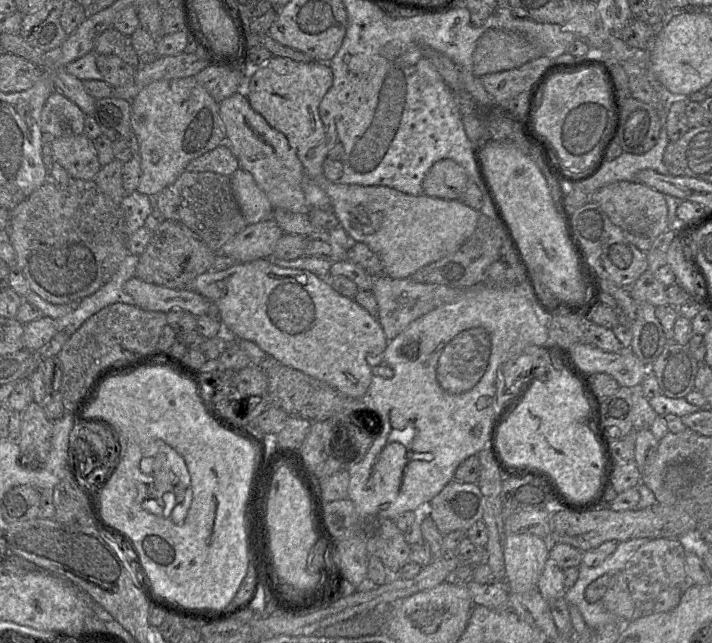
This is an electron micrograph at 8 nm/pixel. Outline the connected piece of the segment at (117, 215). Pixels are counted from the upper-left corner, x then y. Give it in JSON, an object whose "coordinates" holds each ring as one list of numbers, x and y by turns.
{"coordinates":[[70,179,66,189,58,189,53,182,47,181,31,195,26,197,9,213,9,224,6,231,10,242,17,255,17,267,21,270,27,279,31,292,38,294,41,298,54,305,65,305,73,302,81,302,85,298,93,295,108,283,120,263,125,259,128,253,128,229,123,209,120,204,114,203,111,198,105,195,96,185,94,180]]}

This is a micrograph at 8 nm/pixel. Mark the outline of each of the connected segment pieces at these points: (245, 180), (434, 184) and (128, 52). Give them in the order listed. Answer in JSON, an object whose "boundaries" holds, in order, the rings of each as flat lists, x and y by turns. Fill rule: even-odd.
{"boundaries":[[[237,169,230,176,230,182,247,224,271,218,274,208,249,172]],[[452,159,435,162,422,181,423,194,448,200,458,200,469,183,465,169]],[[115,28,104,30,95,39,93,52,96,55,116,55,137,69,142,65,131,43,130,36,120,33]]]}

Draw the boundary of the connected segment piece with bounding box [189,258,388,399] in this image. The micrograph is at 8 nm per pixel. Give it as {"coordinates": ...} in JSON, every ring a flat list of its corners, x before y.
{"coordinates":[[271,259,236,263,225,271,209,270,198,276,189,287,219,309,223,334,234,340,247,340,282,365,321,380,351,399,363,398,370,386,370,362,379,359,388,340,378,321,354,299,337,293,328,278,302,269,282,268]]}

